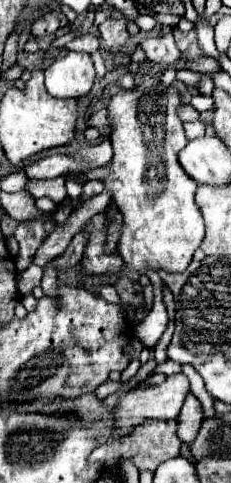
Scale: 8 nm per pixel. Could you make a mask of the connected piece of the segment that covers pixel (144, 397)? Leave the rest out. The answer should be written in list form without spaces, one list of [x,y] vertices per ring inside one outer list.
[[[172,374],[160,386],[134,388],[134,390],[126,392],[124,396],[120,396],[120,400],[116,402],[116,408],[114,408],[114,430],[122,436],[128,436],[144,420],[172,420],[172,418],[178,418],[180,408],[182,408],[188,392],[190,392],[190,382],[184,374]]]

